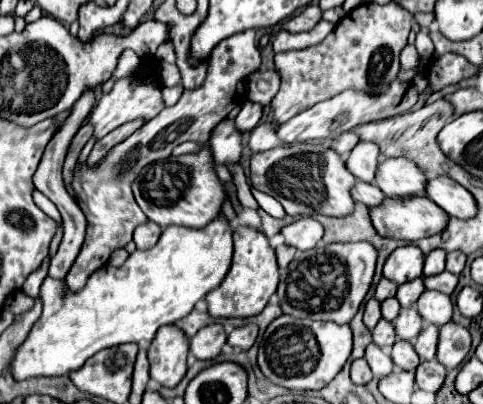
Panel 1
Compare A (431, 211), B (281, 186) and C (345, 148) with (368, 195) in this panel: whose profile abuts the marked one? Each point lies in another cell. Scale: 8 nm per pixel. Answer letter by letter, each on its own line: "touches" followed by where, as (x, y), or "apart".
A: touches (378, 204)
B: touches (350, 191)
C: apart

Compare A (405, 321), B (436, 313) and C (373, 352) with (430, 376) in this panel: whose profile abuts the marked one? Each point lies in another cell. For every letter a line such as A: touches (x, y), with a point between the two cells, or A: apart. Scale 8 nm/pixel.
A: apart
B: apart
C: apart

